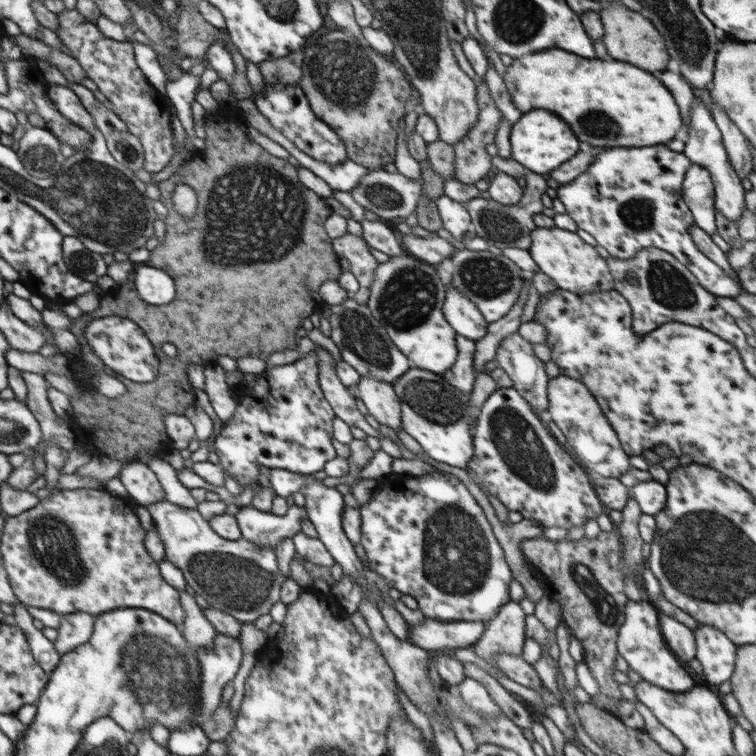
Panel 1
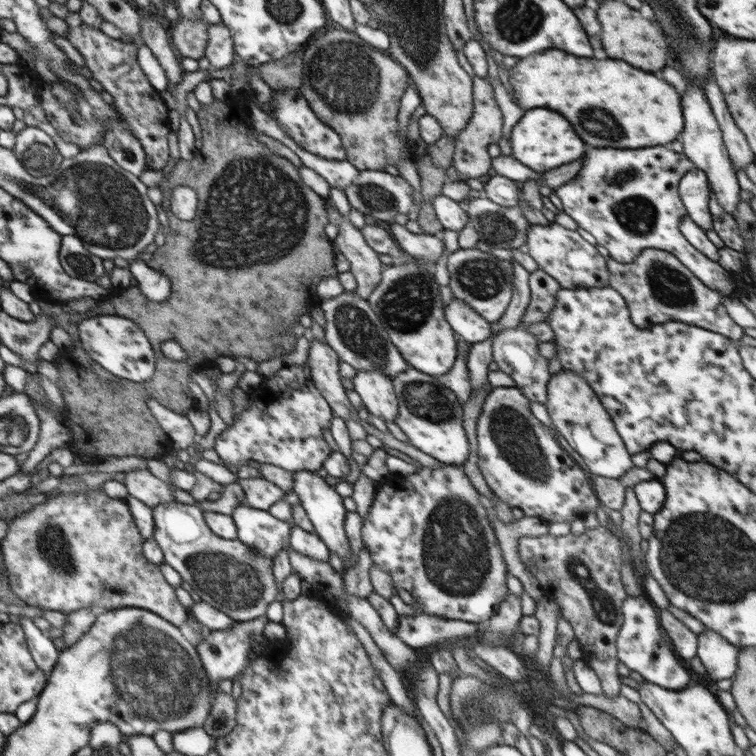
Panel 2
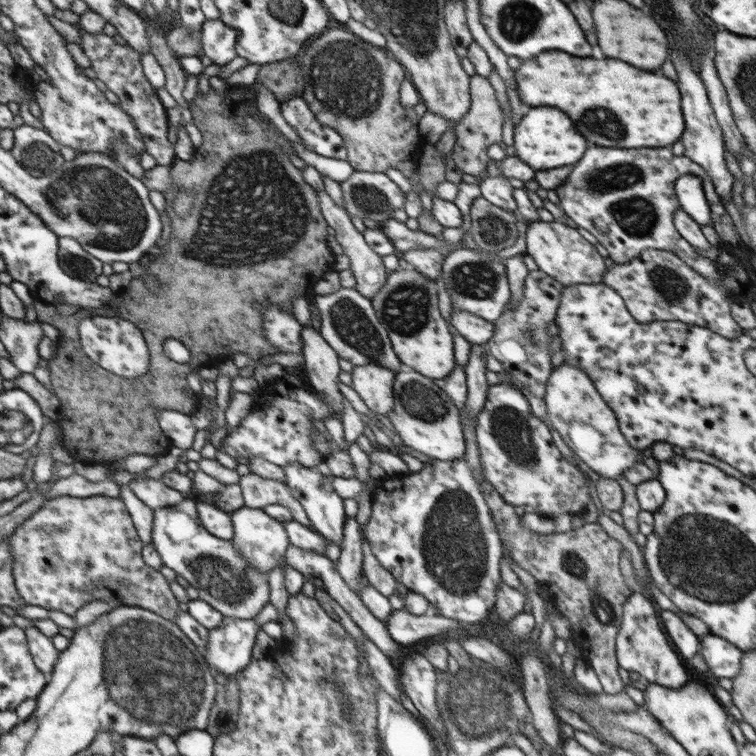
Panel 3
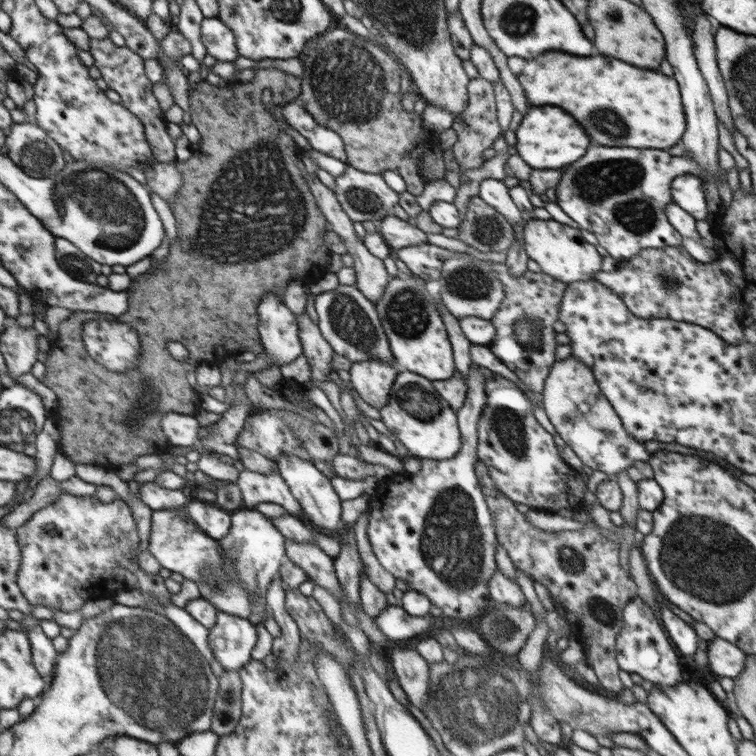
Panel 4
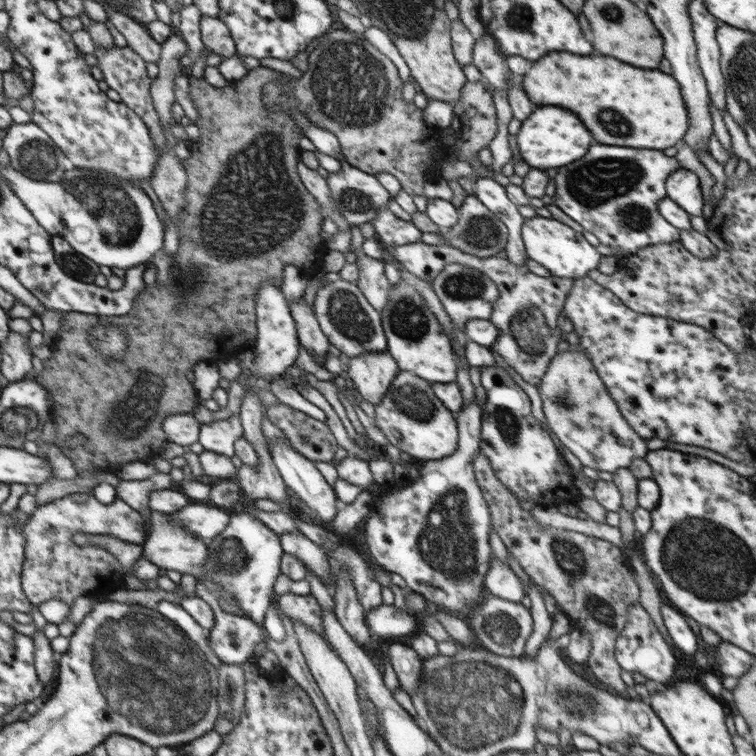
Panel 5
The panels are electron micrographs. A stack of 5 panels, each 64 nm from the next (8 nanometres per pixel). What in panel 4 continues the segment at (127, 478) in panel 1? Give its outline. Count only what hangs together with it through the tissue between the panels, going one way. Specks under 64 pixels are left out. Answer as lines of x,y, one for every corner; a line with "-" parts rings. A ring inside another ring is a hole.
146,482
140,486
140,499
156,511
177,509
190,503
193,498
184,490
162,488
156,482

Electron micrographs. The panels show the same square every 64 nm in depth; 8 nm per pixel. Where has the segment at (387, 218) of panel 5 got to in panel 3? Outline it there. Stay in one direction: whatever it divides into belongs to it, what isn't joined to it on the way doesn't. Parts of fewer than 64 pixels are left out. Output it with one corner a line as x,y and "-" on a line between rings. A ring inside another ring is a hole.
394,217
384,221
378,226
390,238
400,253
408,250
440,247
434,235
424,231
411,230
404,222
398,222

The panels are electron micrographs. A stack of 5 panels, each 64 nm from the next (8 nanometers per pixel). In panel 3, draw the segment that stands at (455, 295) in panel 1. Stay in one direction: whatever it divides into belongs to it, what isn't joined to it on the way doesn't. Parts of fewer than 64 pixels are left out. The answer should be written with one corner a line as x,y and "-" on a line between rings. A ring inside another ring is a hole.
452,310
450,323
458,329
458,332
473,345
484,346
494,336
495,324
484,318
464,312
464,310

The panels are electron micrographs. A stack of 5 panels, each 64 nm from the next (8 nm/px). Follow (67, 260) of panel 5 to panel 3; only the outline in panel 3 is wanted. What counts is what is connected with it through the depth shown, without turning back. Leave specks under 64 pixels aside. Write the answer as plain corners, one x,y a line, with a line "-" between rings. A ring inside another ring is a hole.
60,236
58,244
58,262
65,273
84,282
97,281
97,276
102,274
103,262
87,253
74,238

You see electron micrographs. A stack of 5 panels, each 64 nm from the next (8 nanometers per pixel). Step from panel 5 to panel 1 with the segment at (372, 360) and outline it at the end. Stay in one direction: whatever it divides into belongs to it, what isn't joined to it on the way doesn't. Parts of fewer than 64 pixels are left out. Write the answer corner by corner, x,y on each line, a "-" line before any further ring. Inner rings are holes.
361,376
358,386
358,401
366,414
378,424
385,424
394,430
402,429
400,398
393,384
374,377

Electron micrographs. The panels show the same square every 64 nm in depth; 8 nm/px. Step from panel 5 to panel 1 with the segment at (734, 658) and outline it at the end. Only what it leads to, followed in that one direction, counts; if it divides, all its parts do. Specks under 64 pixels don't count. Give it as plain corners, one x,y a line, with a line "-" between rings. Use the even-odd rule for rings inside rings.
699,624
699,628
693,631
693,634
696,658
703,666
706,680
716,687
726,680
731,680
735,669
736,645
712,626

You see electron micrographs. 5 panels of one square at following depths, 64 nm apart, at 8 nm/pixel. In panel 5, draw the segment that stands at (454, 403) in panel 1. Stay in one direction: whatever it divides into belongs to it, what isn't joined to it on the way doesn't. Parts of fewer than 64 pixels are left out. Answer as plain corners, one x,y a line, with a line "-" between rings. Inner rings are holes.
400,370
375,412
375,424
388,442
411,457
435,461
449,457
457,449
457,419
434,394
431,383
414,373

